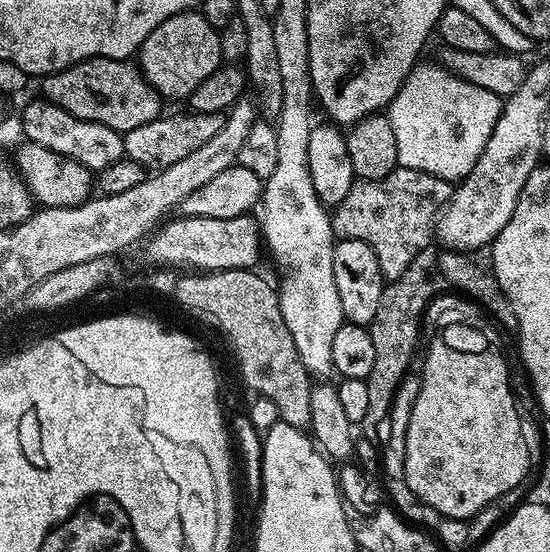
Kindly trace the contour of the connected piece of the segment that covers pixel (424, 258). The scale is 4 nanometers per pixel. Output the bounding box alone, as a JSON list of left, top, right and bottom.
[362,249,446,439]

